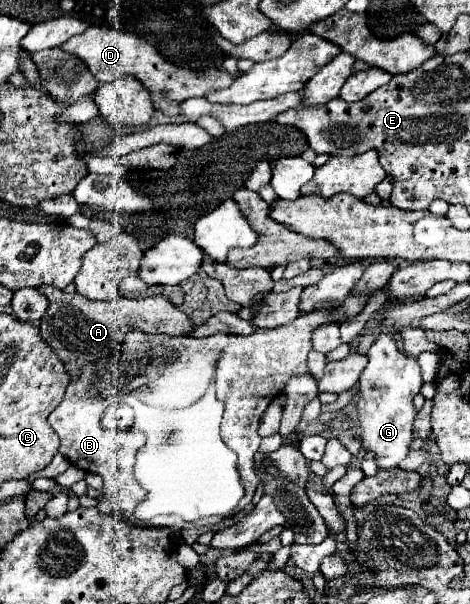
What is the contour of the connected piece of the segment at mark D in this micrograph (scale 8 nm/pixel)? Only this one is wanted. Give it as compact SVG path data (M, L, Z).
M90 26L84 34L72 36L60 46L64 52L76 54L94 74L98 82L110 82L112 78L120 78L124 74L132 74L138 78L146 90L152 96L152 104L156 110L162 110L168 116L178 114L178 104L182 100L188 100L192 96L206 96L214 90L228 88L232 78L224 70L208 70L208 72L192 72L188 68L180 68L166 58L160 56L160 52L146 42L144 38L130 34L130 32L120 32L116 28L106 28L106 26Z

